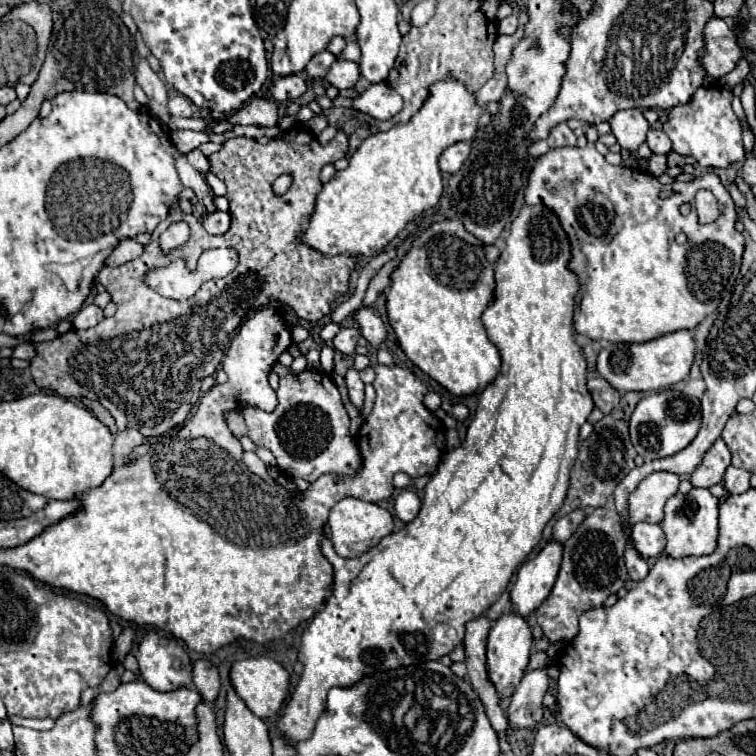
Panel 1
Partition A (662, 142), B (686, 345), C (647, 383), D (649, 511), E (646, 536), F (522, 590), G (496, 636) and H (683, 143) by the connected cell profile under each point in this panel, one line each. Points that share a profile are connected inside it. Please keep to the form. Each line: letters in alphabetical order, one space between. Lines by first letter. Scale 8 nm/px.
A
B C
D
E
F
G
H

